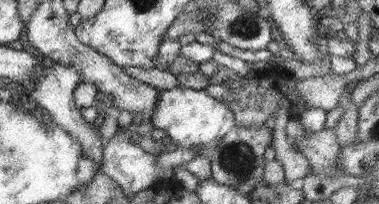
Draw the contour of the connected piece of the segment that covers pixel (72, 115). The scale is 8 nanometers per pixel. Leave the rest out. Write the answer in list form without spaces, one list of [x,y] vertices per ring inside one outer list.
[[[54,63],[52,67],[46,67],[43,73],[34,80],[32,92],[29,93],[29,100],[36,102],[36,105],[44,112],[47,112],[52,119],[56,121],[68,134],[77,140],[83,148],[83,153],[87,159],[95,164],[98,173],[101,172],[102,160],[102,135],[99,132],[100,127],[95,123],[90,123],[82,117],[82,110],[76,107],[74,100],[75,88],[81,83],[82,77],[79,70],[74,65],[66,63]]]

